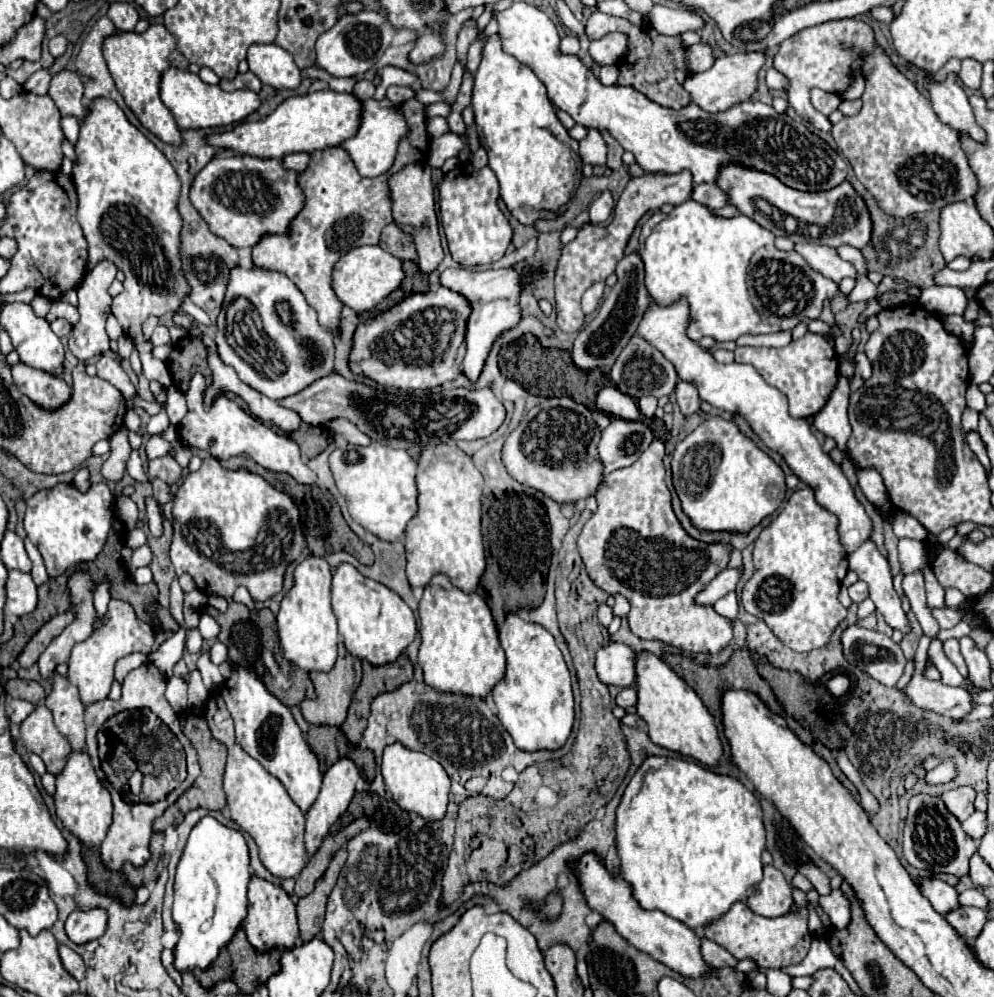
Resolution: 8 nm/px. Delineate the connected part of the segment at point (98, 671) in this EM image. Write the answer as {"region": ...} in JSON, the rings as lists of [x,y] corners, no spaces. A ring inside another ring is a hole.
{"region":[[[110,600],[110,610],[104,618],[102,628],[98,628],[84,642],[78,642],[72,648],[72,654],[70,654],[70,660],[68,660],[68,680],[78,688],[82,704],[88,706],[92,702],[104,700],[110,692],[112,682],[114,682],[116,660],[120,660],[120,658],[124,658],[132,652],[150,654],[152,644],[154,644],[154,628],[148,622],[138,620],[128,602]]]}

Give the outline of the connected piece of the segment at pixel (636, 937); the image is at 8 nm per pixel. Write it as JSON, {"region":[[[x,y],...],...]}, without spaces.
{"region":[[[584,854],[582,862],[574,862],[574,870],[578,870],[578,880],[582,882],[582,890],[586,890],[586,902],[592,910],[600,912],[608,922],[614,924],[616,932],[626,938],[632,946],[646,952],[654,960],[662,962],[670,970],[678,972],[686,978],[704,978],[708,972],[716,972],[716,968],[708,966],[700,952],[700,938],[686,924],[662,914],[662,910],[644,910],[636,898],[632,896],[630,886],[622,882],[622,878],[612,876],[600,862],[596,854]]]}

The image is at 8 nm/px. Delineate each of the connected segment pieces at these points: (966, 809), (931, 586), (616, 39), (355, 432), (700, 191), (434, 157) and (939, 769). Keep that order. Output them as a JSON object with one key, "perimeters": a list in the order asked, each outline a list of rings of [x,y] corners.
{"perimeters":[[[[970,786],[948,790],[940,796],[940,800],[946,804],[948,812],[952,816],[956,816],[960,822],[964,822],[974,812],[974,798],[976,798],[976,792],[970,790]]],[[[930,566],[924,568],[924,582],[926,582],[926,598],[930,608],[944,608],[944,588],[934,578],[934,572]]],[[[608,34],[606,38],[590,42],[590,56],[598,66],[608,66],[618,62],[618,54],[622,54],[622,46],[626,46],[626,38],[622,34]]],[[[338,418],[338,420],[332,420],[330,424],[328,424],[328,430],[332,432],[332,434],[336,434],[336,436],[342,436],[346,442],[350,442],[350,444],[358,444],[358,446],[368,446],[372,440],[364,434],[364,432],[360,432],[352,422],[348,422],[348,420],[342,420],[342,418]]],[[[702,184],[702,186],[694,186],[692,188],[692,194],[690,194],[692,200],[708,206],[710,210],[716,210],[716,208],[722,208],[726,206],[728,198],[726,194],[722,194],[722,190],[718,190],[716,184]]],[[[446,132],[442,136],[438,136],[438,140],[434,138],[430,142],[430,158],[428,158],[428,164],[432,168],[440,168],[444,164],[446,158],[452,158],[452,156],[458,156],[458,152],[464,148],[464,142],[460,136],[452,134],[452,132]]],[[[946,760],[946,762],[942,762],[940,766],[936,766],[934,770],[926,772],[924,782],[926,782],[926,784],[946,784],[946,782],[954,780],[956,774],[958,774],[958,772],[956,772],[956,768],[954,768],[954,762],[952,762],[952,760]]]]}

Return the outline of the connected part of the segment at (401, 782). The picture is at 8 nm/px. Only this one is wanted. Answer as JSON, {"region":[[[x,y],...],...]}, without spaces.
{"region":[[[402,744],[388,746],[382,758],[382,776],[386,790],[390,792],[392,800],[406,812],[416,812],[426,822],[438,822],[446,816],[448,806],[448,792],[450,792],[450,778],[442,770],[440,762],[422,754],[410,752]]]}

